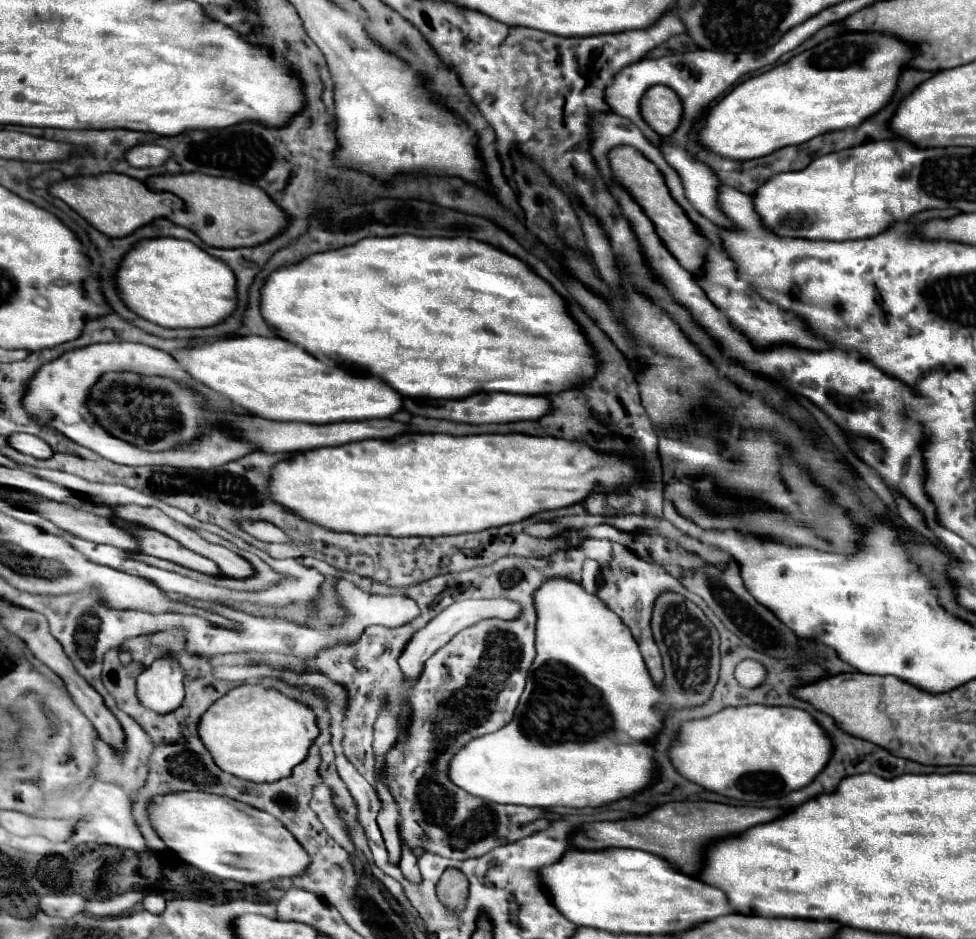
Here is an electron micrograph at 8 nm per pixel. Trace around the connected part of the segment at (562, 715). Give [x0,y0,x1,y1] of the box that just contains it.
[450,579,720,807]

